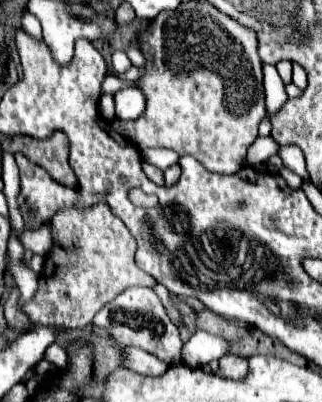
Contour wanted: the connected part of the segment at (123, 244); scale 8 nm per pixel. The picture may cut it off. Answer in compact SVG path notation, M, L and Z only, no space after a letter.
M95 204L87 210L59 210L51 220L51 236L53 246L45 258L39 288L33 300L21 308L31 324L53 326L59 332L85 328L91 324L93 316L123 290L131 286L155 286L155 280L133 262L133 254L137 252L133 234L105 204Z

